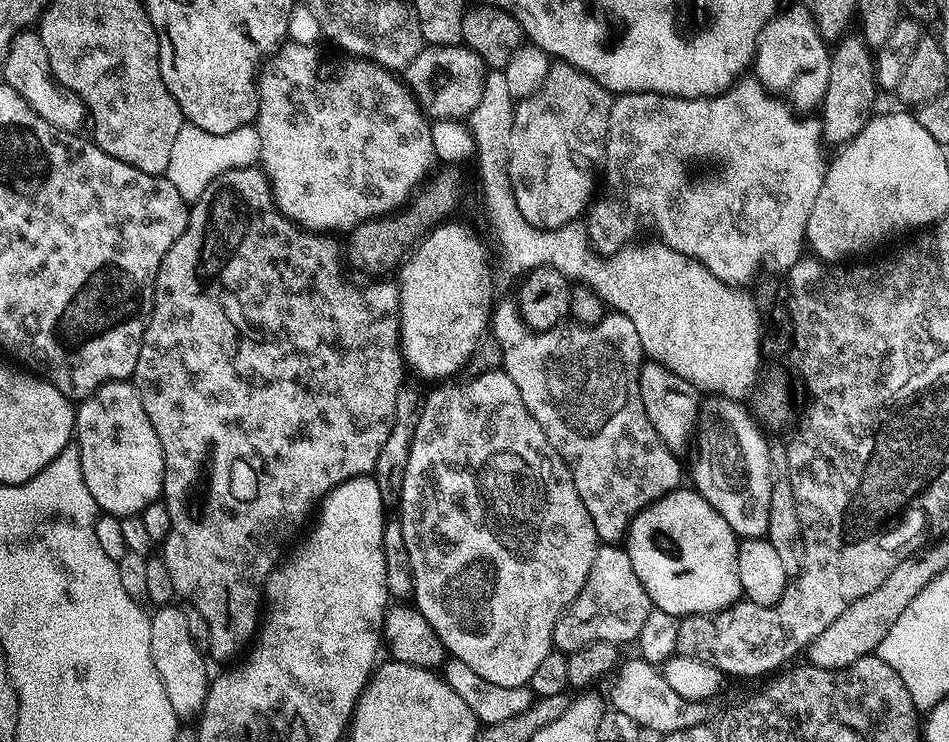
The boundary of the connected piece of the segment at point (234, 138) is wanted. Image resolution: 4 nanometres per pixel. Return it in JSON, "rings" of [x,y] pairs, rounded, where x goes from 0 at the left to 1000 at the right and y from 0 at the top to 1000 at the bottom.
{"rings":[[[195,166],[192,175],[188,175],[188,186],[183,186],[183,198],[179,202],[179,224],[175,233],[177,244],[192,261],[192,267],[205,272],[238,229],[243,226],[260,226],[269,222],[274,214],[274,187],[269,171],[242,175],[242,181],[221,181],[209,170]]]}

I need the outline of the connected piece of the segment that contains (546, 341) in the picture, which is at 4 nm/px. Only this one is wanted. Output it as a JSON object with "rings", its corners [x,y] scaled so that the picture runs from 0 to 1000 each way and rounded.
{"rings":[[[540,403],[528,410],[526,406],[519,414],[516,451],[529,466],[530,501],[546,520],[554,553],[558,553],[580,601],[603,635],[605,660],[622,687],[622,704],[626,704],[630,725],[638,735],[652,735],[671,693],[719,652],[713,611],[700,600],[689,574],[685,574],[685,563],[681,563],[681,547],[677,547],[674,496],[681,481],[668,434],[652,423],[639,423],[623,439],[599,434],[574,447],[562,447],[553,443],[545,406]]]}

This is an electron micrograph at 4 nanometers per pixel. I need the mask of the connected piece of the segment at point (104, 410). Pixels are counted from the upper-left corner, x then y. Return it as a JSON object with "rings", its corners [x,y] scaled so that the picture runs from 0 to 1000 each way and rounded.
{"rings":[[[119,512],[117,518],[110,518],[107,522],[98,528],[96,534],[92,534],[83,540],[80,550],[80,575],[78,578],[78,597],[84,605],[84,621],[86,623],[86,644],[91,650],[91,655],[95,660],[95,666],[99,666],[99,677],[102,686],[106,691],[113,693],[118,698],[130,698],[133,695],[141,695],[151,690],[154,682],[165,678],[173,666],[173,613],[171,612],[171,596],[166,596],[166,585],[162,580],[162,574],[158,569],[158,563],[154,558],[154,553],[150,547],[150,536],[143,530],[142,522],[138,516],[129,512]]]}

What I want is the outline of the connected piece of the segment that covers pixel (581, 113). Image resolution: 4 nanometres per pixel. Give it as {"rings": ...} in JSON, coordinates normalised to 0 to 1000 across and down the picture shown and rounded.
{"rings":[[[586,84],[579,90],[564,127],[549,133],[541,144],[540,171],[533,178],[535,239],[540,247],[542,272],[558,305],[590,307],[593,302],[610,298],[621,284],[630,253],[630,228],[636,218],[646,133],[646,125],[604,86]]]}

